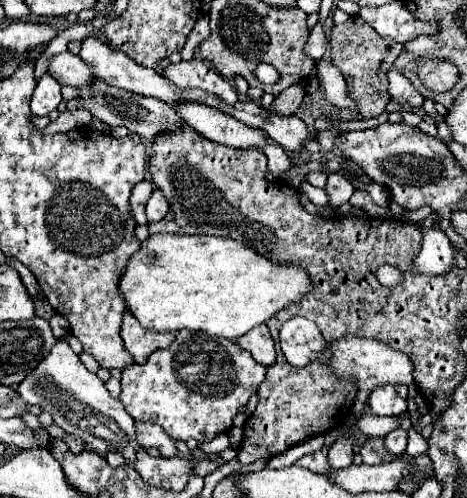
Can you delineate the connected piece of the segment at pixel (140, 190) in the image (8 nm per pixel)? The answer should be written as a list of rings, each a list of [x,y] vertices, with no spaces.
[[[140,182],[140,184],[136,184],[134,186],[134,190],[132,190],[132,196],[130,196],[130,208],[132,208],[132,214],[134,214],[134,218],[136,218],[136,222],[138,224],[146,224],[148,220],[146,220],[146,212],[144,212],[144,208],[146,208],[146,202],[148,202],[148,198],[152,196],[152,186],[150,186],[150,182]]]

